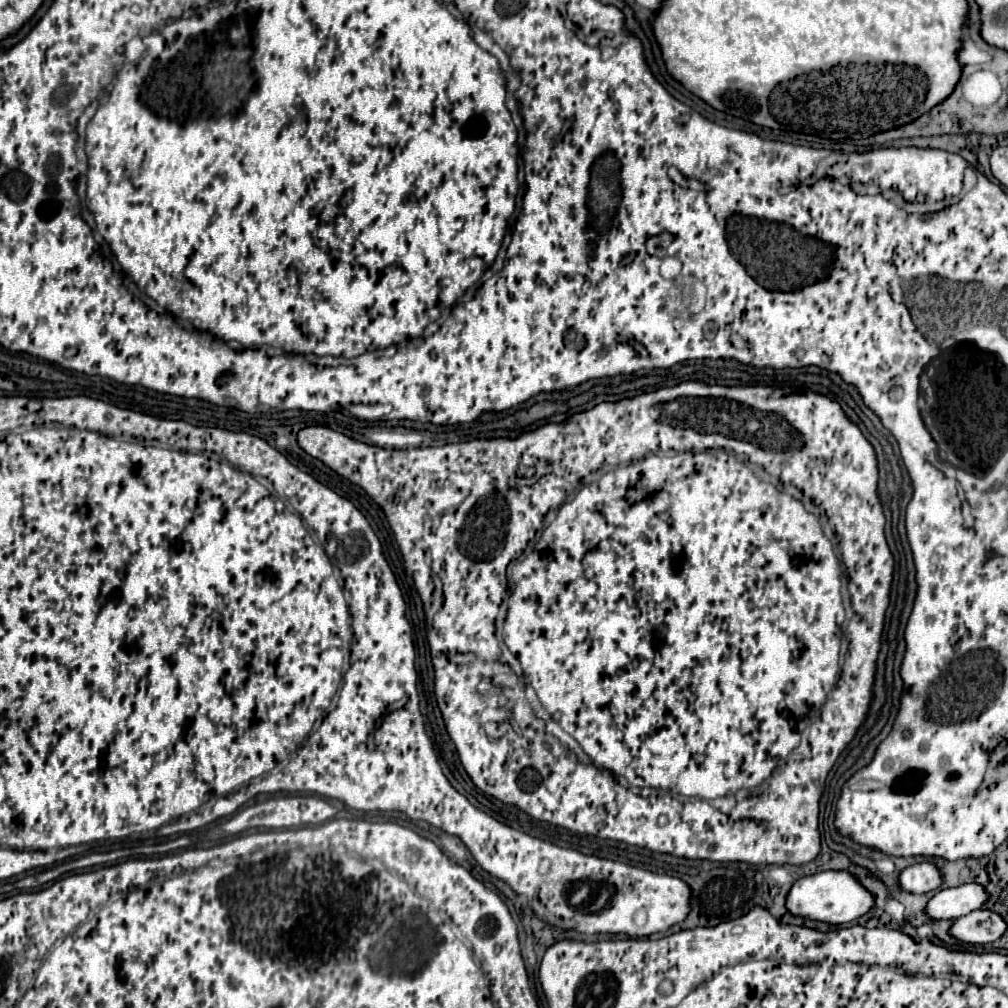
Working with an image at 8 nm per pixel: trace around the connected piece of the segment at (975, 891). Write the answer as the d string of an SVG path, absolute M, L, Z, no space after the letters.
M961 884L955 888L939 890L927 904L927 914L933 920L947 920L947 918L961 918L973 910L983 908L989 894L981 884Z

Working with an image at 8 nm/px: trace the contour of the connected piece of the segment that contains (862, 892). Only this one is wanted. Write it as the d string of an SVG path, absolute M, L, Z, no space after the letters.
M825 870L813 876L799 878L787 896L787 910L791 914L813 918L831 924L847 924L867 914L875 906L875 896L847 870Z

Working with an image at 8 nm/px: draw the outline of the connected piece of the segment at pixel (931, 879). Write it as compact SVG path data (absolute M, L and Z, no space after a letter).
M919 862L905 868L899 876L901 888L907 892L923 894L933 892L941 886L941 872L937 872L937 864L933 862Z

